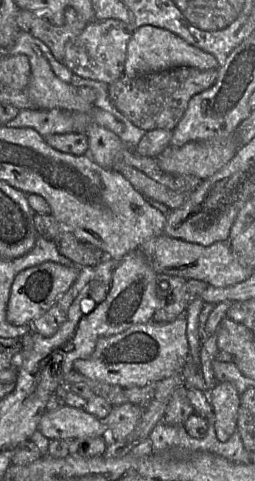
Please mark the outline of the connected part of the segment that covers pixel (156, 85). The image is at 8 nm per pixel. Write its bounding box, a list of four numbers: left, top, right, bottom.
[108,66,218,132]

